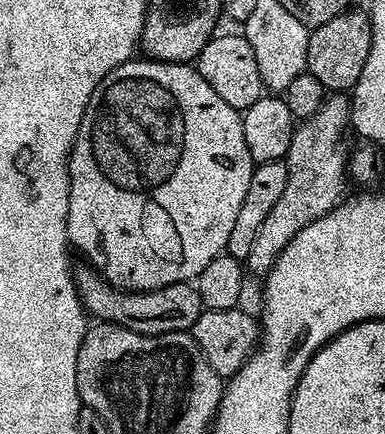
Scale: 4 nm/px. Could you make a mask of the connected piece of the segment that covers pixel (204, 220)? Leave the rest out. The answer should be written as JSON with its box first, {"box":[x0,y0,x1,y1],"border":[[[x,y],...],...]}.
{"box":[67,60,255,290],"border":[[[130,60],[124,62],[119,68],[107,72],[107,76],[103,76],[103,80],[95,88],[95,92],[87,104],[77,138],[73,141],[73,151],[69,154],[69,215],[67,216],[67,232],[69,233],[70,247],[76,253],[78,250],[79,253],[85,254],[84,261],[92,266],[105,281],[110,282],[115,288],[119,288],[120,290],[162,290],[164,286],[170,286],[176,282],[189,282],[196,279],[197,274],[203,272],[203,268],[207,268],[207,264],[211,264],[211,260],[215,260],[215,256],[222,254],[226,247],[228,247],[231,228],[235,228],[235,220],[239,216],[239,208],[243,208],[243,196],[247,196],[247,184],[251,184],[251,176],[253,175],[255,164],[251,160],[251,152],[247,152],[247,140],[243,140],[242,111],[231,108],[231,104],[227,104],[227,100],[221,99],[216,94],[215,88],[211,88],[211,84],[207,84],[207,80],[203,80],[203,76],[197,70],[196,65],[186,64],[184,62],[137,61]]]}

